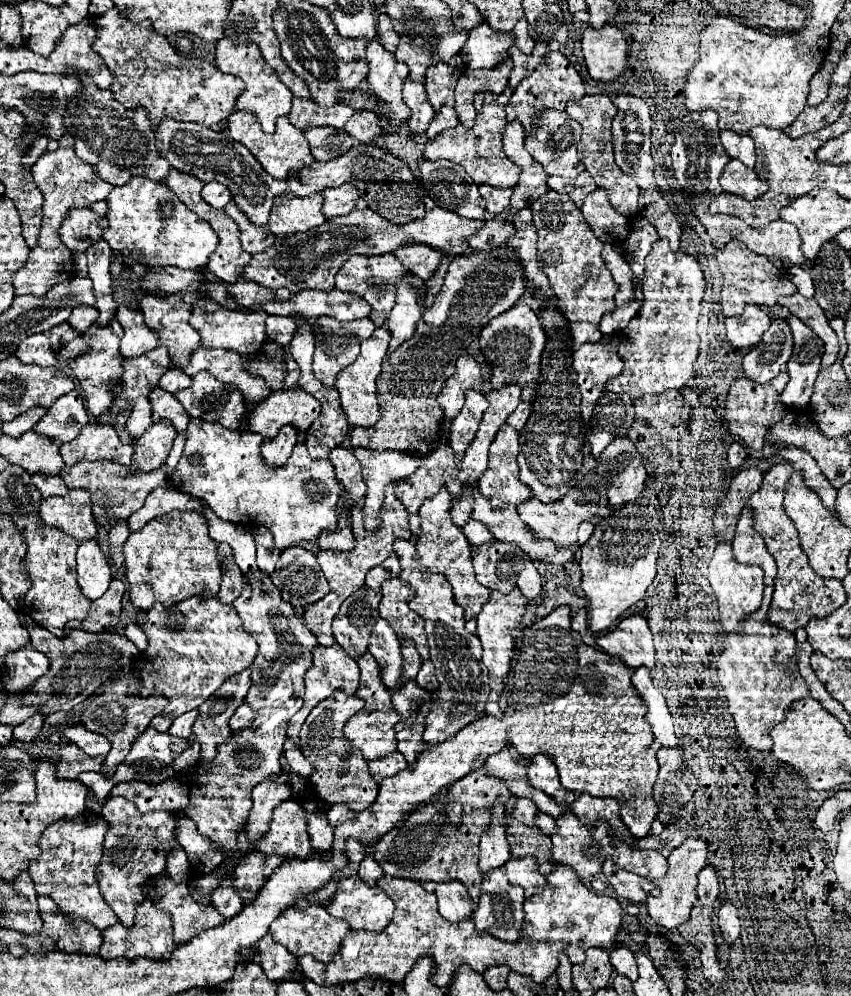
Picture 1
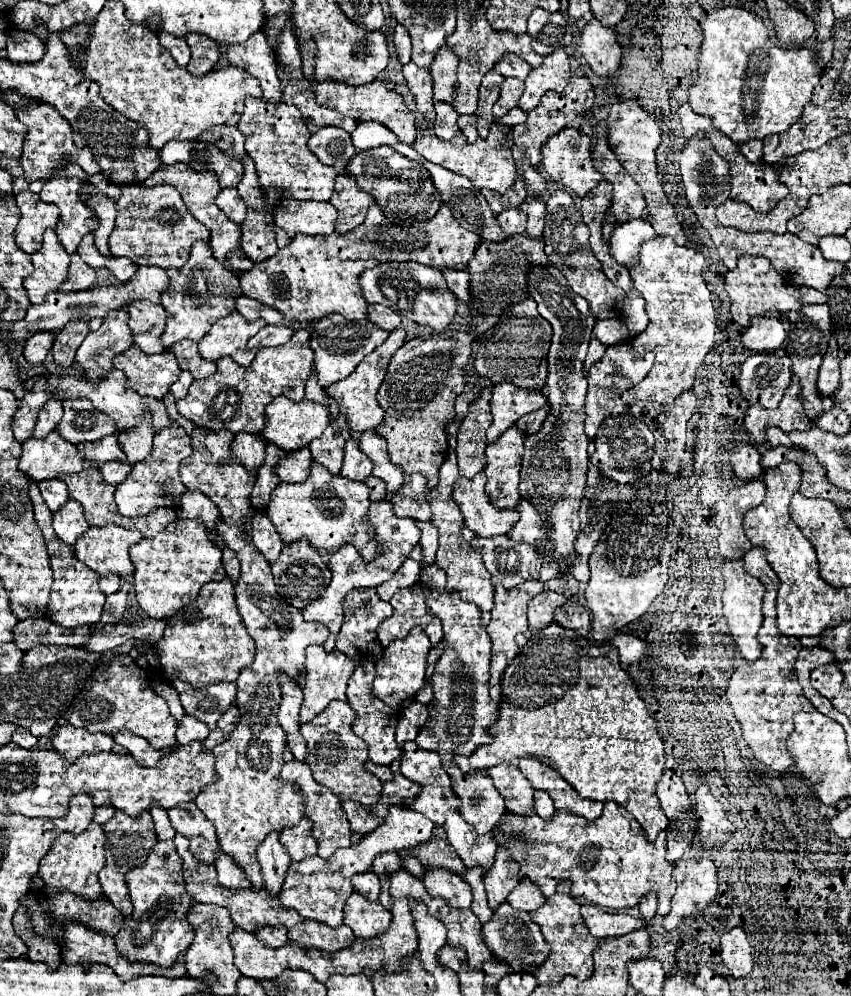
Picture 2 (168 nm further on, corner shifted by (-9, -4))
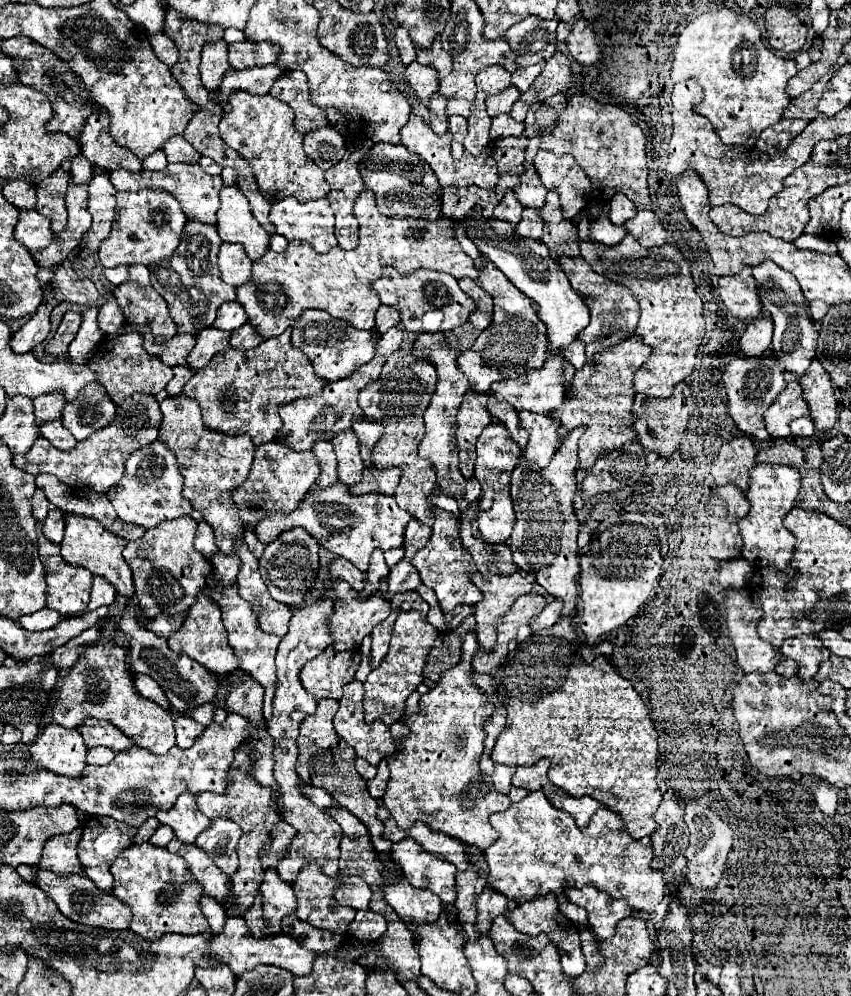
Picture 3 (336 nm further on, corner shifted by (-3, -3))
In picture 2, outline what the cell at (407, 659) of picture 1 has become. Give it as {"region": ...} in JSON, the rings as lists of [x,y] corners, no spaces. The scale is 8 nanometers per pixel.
{"region":[[[418,626],[412,628],[406,638],[394,640],[388,648],[384,648],[382,658],[376,662],[376,688],[372,690],[372,694],[396,710],[404,710],[406,706],[410,706],[414,702],[416,692],[424,686],[428,650],[430,640]]]}

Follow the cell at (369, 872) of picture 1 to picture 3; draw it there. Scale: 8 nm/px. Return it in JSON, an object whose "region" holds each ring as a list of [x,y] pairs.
{"region":[[[342,877],[340,887],[336,889],[334,897],[340,905],[348,905],[352,909],[368,909],[370,895],[372,895],[372,891],[370,891],[368,883],[364,883],[364,879]]]}

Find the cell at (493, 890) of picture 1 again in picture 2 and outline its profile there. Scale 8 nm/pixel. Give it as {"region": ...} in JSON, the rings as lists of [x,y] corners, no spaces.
{"region":[[[508,902],[500,904],[496,908],[494,916],[490,918],[490,922],[486,922],[482,926],[482,932],[484,932],[486,946],[494,952],[494,956],[504,960],[514,972],[522,970],[524,966],[538,966],[538,964],[542,964],[546,960],[546,954],[550,952],[550,946],[542,938],[542,932],[538,928],[538,924],[530,920],[528,912],[516,910]]]}

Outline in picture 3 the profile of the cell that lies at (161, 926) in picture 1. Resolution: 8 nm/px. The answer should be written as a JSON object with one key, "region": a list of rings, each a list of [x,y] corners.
{"region":[[[152,843],[132,845],[110,863],[110,873],[114,875],[112,893],[134,913],[130,929],[146,941],[156,941],[166,933],[192,935],[208,929],[208,923],[198,907],[202,897],[200,885],[196,879],[192,879],[188,863],[180,855],[174,855],[166,851],[166,847],[156,847]]]}

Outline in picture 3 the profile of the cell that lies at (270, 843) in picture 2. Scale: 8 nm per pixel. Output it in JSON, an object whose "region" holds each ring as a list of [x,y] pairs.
{"region":[[[268,869],[264,873],[264,881],[260,885],[262,891],[262,909],[264,909],[264,935],[278,935],[282,933],[280,921],[294,913],[296,895],[288,883],[284,883],[274,869]]]}

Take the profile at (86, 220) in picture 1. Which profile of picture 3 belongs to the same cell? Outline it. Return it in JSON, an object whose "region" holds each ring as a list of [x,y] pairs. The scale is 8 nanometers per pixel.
{"region":[[[64,169],[54,171],[48,179],[36,185],[38,195],[36,211],[52,221],[54,233],[60,233],[66,227],[66,207],[64,207],[66,189],[68,189],[68,173]]]}

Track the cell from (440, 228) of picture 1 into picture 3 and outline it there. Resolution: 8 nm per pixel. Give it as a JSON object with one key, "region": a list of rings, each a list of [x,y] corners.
{"region":[[[364,189],[356,197],[354,215],[360,223],[360,245],[354,251],[334,247],[320,255],[308,247],[308,243],[290,241],[284,253],[268,251],[254,263],[248,285],[244,283],[236,289],[236,301],[244,305],[248,323],[256,327],[258,335],[264,339],[280,335],[306,309],[322,309],[336,319],[348,321],[356,329],[372,329],[374,315],[380,307],[378,295],[372,291],[372,283],[382,275],[384,267],[394,267],[404,275],[416,269],[434,269],[448,273],[454,279],[478,277],[476,265],[468,259],[454,237],[454,219],[440,217],[436,221],[426,221],[386,217],[378,211],[370,189]]]}

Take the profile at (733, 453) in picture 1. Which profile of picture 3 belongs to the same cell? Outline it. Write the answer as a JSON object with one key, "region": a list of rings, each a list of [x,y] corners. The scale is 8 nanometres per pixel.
{"region":[[[736,437],[722,445],[714,465],[712,477],[716,485],[736,485],[740,491],[746,493],[748,489],[748,473],[756,465],[756,447],[750,437]]]}

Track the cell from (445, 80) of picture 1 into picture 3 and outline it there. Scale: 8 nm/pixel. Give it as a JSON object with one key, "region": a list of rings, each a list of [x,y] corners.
{"region":[[[440,37],[434,39],[430,49],[420,49],[416,47],[416,61],[422,65],[430,65],[440,73],[440,79],[446,77],[452,71],[452,57],[448,55],[448,51],[442,49],[440,45]]]}

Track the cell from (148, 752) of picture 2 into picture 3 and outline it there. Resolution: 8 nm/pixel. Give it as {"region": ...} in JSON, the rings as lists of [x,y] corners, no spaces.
{"region":[[[94,717],[86,719],[86,721],[78,727],[78,731],[82,733],[84,743],[86,743],[88,747],[104,745],[104,747],[110,747],[110,749],[114,749],[114,751],[120,753],[120,751],[128,751],[128,749],[134,745],[134,741],[132,741],[130,737],[122,735],[122,731],[120,731],[118,727],[114,727],[114,725],[108,723],[108,721],[98,721],[98,719],[94,719]]]}

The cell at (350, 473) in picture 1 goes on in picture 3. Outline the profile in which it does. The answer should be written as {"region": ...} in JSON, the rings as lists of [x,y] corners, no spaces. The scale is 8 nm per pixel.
{"region":[[[352,429],[340,431],[338,435],[332,437],[332,445],[334,445],[334,453],[338,457],[338,479],[348,487],[358,483],[362,479],[364,461],[360,459],[358,439],[356,439],[354,431]]]}

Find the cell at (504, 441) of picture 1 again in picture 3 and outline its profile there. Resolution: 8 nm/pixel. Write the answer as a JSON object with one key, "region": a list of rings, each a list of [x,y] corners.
{"region":[[[490,423],[476,441],[476,469],[474,477],[482,485],[482,509],[492,505],[494,493],[508,489],[512,469],[518,465],[520,447],[508,435],[502,423]]]}

